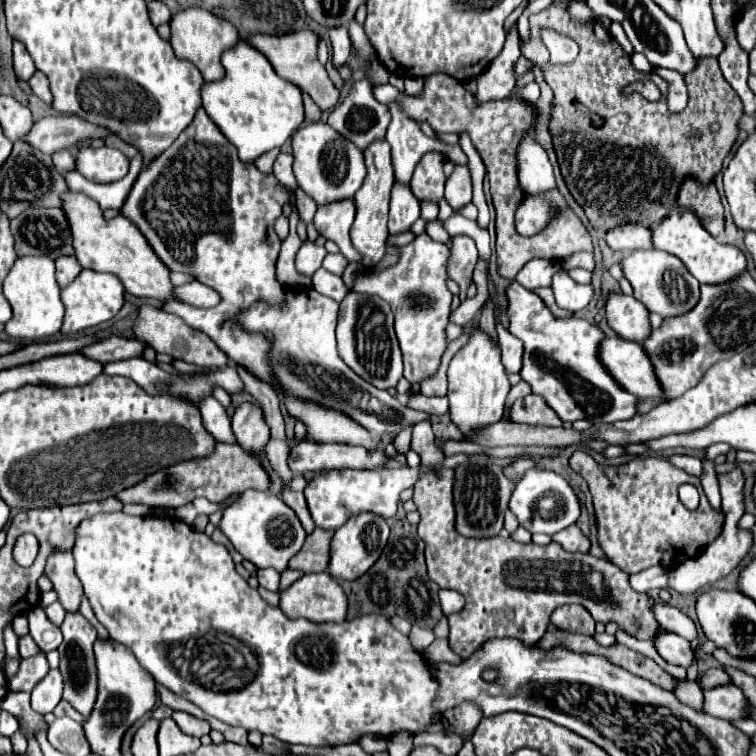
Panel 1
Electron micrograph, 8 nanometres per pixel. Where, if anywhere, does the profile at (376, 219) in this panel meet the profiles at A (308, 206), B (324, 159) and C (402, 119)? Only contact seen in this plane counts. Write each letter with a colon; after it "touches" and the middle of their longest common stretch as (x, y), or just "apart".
A: apart
B: touches (365, 175)
C: touches (391, 158)

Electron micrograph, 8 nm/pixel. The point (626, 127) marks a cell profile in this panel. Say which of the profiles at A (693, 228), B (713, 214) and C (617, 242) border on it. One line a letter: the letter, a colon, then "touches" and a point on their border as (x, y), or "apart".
A: touches (663, 217)
B: touches (692, 177)
C: touches (624, 224)

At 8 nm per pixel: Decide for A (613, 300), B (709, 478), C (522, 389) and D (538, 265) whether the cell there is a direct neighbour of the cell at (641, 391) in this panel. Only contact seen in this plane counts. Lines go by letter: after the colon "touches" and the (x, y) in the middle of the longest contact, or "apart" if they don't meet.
A: touches (629, 340)
B: apart
C: apart
D: touches (610, 374)

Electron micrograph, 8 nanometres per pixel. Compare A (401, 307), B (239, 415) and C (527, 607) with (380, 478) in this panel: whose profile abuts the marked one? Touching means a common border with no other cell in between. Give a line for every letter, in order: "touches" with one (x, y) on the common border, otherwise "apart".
A: apart
B: apart
C: touches (417, 479)

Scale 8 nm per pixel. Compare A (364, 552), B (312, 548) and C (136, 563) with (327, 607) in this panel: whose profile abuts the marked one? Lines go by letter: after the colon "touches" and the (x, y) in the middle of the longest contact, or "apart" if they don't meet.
A: touches (332, 576)
B: touches (314, 572)
C: touches (308, 618)

